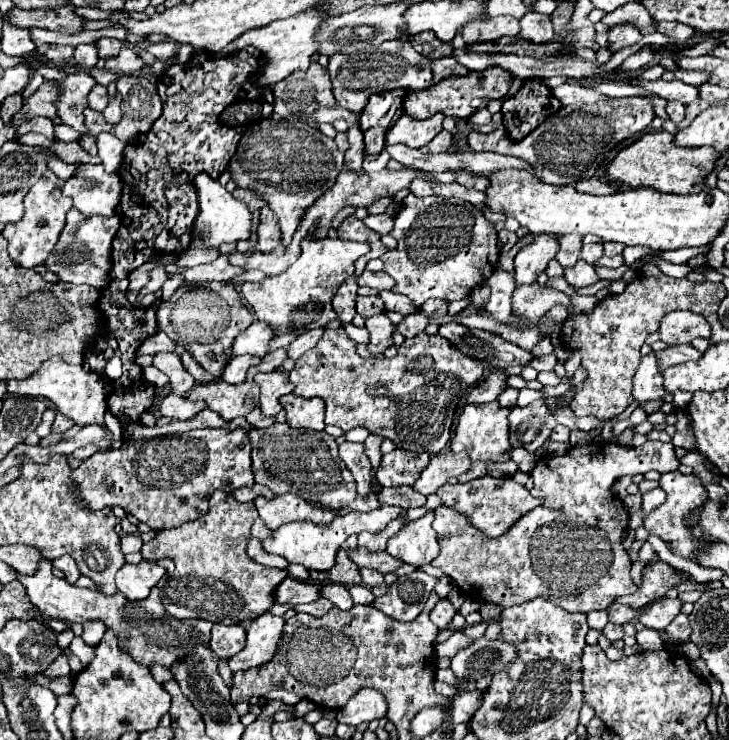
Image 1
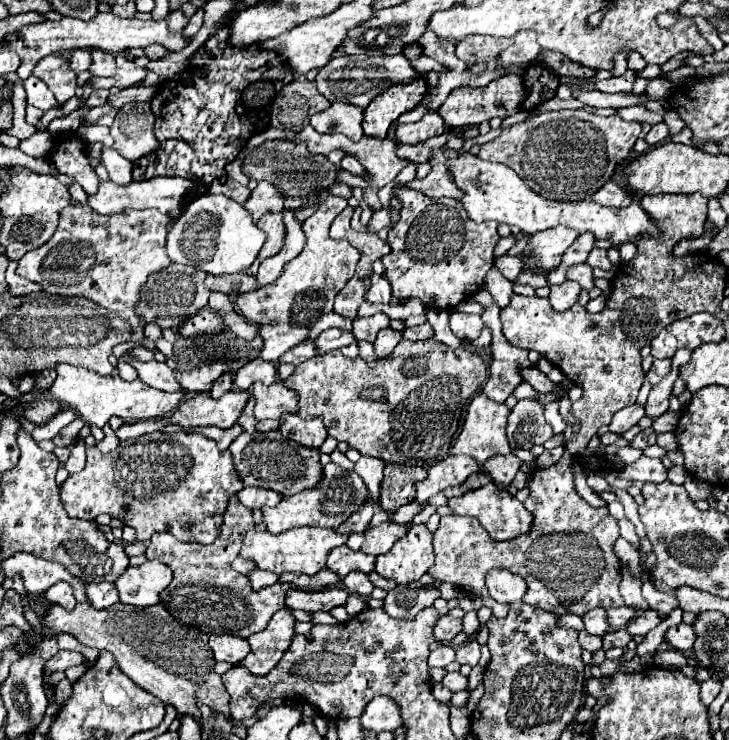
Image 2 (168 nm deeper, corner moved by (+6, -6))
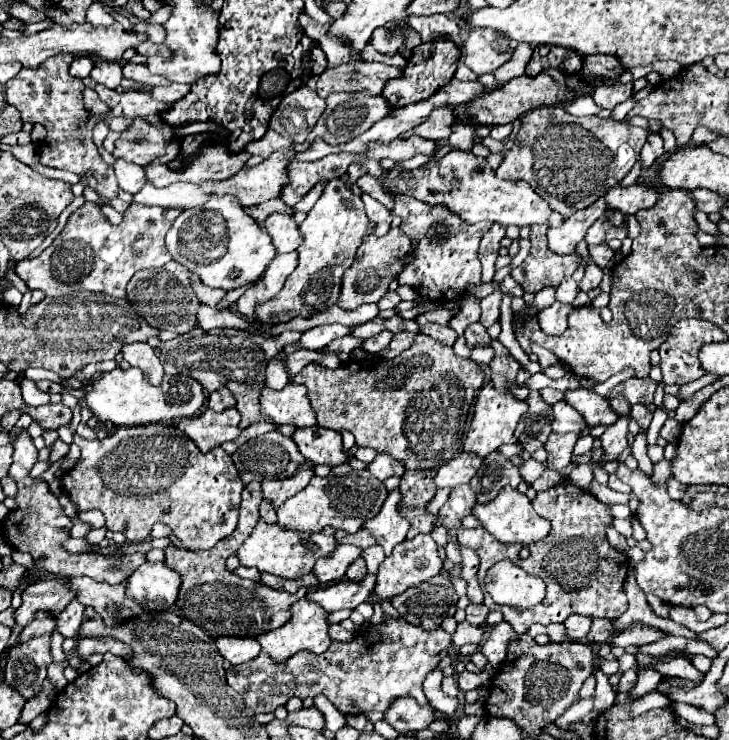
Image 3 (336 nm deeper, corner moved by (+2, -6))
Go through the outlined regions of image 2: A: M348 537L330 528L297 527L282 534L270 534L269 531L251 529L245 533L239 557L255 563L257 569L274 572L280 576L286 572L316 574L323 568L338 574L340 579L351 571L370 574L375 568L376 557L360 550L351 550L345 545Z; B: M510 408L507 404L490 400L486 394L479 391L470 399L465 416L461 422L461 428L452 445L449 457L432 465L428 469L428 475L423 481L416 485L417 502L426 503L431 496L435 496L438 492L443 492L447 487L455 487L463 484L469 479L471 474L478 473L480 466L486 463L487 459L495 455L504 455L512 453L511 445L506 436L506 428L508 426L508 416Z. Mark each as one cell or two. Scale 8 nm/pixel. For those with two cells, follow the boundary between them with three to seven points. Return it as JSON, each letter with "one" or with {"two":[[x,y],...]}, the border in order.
{"A":{"two":[[344,545],[338,545],[328,554],[325,563],[326,567]]},"B":{"two":[[451,454],[469,455],[479,466]]}}

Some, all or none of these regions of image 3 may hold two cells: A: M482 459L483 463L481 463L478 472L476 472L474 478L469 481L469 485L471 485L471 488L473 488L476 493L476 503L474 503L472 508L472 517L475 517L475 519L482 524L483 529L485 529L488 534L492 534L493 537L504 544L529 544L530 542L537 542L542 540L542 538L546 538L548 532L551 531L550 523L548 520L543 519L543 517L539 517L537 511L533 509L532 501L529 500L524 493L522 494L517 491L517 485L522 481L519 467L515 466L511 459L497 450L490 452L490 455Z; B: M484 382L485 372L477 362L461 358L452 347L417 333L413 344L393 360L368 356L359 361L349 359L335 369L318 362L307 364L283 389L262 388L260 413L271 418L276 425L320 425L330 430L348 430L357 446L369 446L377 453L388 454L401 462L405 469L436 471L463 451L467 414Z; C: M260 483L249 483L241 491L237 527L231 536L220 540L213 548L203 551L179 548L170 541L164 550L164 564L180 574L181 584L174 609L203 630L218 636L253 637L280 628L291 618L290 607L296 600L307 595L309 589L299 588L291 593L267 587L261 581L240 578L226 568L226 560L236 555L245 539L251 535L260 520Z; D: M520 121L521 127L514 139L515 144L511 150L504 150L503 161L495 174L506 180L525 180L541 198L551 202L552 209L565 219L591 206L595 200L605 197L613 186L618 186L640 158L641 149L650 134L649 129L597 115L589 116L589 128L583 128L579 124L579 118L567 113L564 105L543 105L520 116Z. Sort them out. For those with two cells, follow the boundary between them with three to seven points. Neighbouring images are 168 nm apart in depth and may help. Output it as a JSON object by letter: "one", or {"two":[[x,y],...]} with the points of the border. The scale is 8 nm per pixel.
{"A":{"two":[[516,489],[504,486],[489,501],[476,503]]},"B":{"two":[[291,380],[295,383],[300,383],[306,389],[306,396],[318,424]]},"C":"one","D":"one"}

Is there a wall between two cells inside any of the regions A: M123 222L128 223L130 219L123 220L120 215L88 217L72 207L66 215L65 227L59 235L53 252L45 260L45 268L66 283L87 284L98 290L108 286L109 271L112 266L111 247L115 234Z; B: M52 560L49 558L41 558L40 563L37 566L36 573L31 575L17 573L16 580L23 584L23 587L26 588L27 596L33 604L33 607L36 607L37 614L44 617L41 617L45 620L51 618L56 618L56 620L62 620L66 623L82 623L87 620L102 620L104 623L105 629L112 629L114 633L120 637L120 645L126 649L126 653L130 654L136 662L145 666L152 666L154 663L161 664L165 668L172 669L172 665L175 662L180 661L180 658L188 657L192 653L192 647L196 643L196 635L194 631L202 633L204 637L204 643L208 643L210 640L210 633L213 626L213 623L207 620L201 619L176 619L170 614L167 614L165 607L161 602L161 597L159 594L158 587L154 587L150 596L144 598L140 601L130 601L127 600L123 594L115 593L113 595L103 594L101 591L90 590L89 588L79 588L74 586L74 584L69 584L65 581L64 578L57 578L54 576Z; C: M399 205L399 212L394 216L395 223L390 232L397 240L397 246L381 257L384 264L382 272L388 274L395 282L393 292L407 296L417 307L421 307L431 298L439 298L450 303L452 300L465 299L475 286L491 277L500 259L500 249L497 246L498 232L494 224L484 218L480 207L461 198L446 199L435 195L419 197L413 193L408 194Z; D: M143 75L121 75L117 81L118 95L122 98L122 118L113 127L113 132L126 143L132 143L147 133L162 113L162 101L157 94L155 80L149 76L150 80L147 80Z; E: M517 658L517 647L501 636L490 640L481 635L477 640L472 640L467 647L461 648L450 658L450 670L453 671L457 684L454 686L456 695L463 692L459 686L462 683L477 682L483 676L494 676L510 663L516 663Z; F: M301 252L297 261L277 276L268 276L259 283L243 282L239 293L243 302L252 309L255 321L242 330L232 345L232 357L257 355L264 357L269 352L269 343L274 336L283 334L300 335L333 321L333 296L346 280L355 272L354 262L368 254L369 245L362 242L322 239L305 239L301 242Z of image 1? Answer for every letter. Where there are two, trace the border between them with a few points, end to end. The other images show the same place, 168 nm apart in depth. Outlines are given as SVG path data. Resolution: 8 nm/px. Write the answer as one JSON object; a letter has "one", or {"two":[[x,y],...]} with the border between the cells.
{"A":"one","B":"one","C":"one","D":"one","E":"one","F":{"two":[[255,320],[266,322],[275,335]]}}

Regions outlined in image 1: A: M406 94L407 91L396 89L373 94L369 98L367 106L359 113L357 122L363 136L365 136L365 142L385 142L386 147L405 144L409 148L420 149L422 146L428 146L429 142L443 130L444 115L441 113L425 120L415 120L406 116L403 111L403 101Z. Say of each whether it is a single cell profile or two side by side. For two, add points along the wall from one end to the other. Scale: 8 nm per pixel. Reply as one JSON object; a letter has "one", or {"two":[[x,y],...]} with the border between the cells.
{"A":{"two":[[403,112],[384,134],[385,141]]}}

